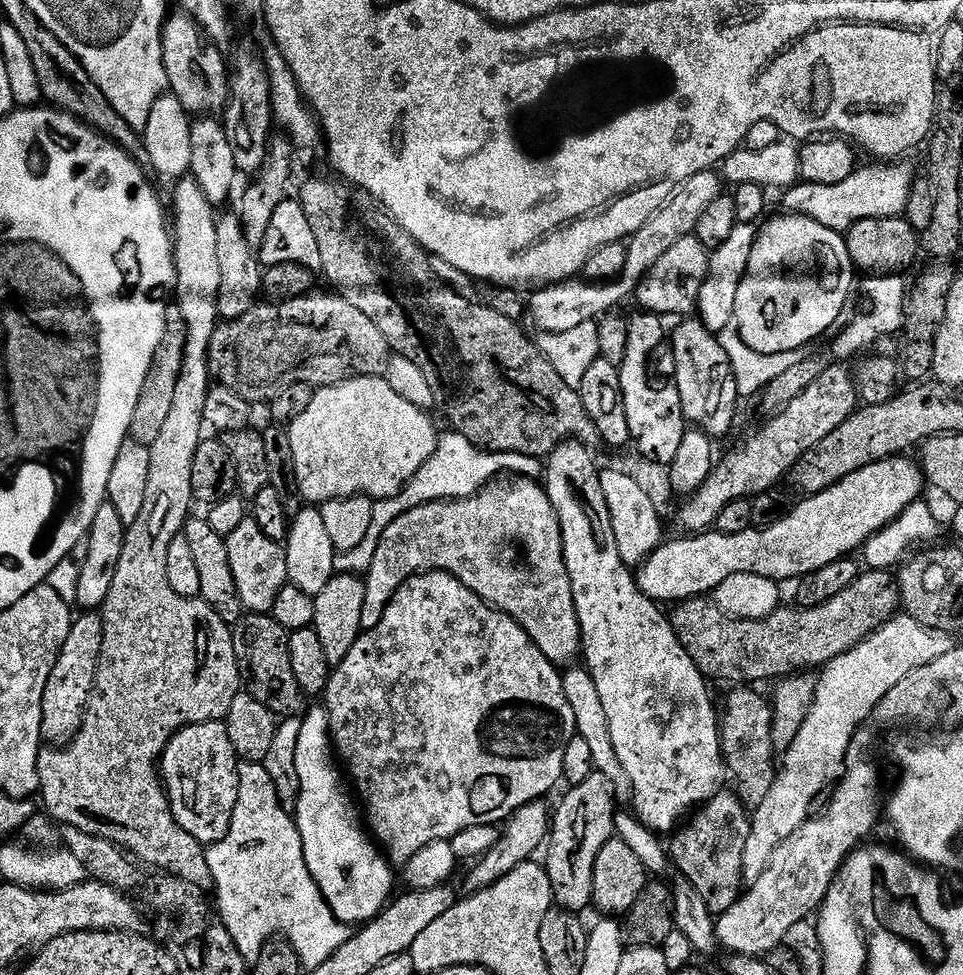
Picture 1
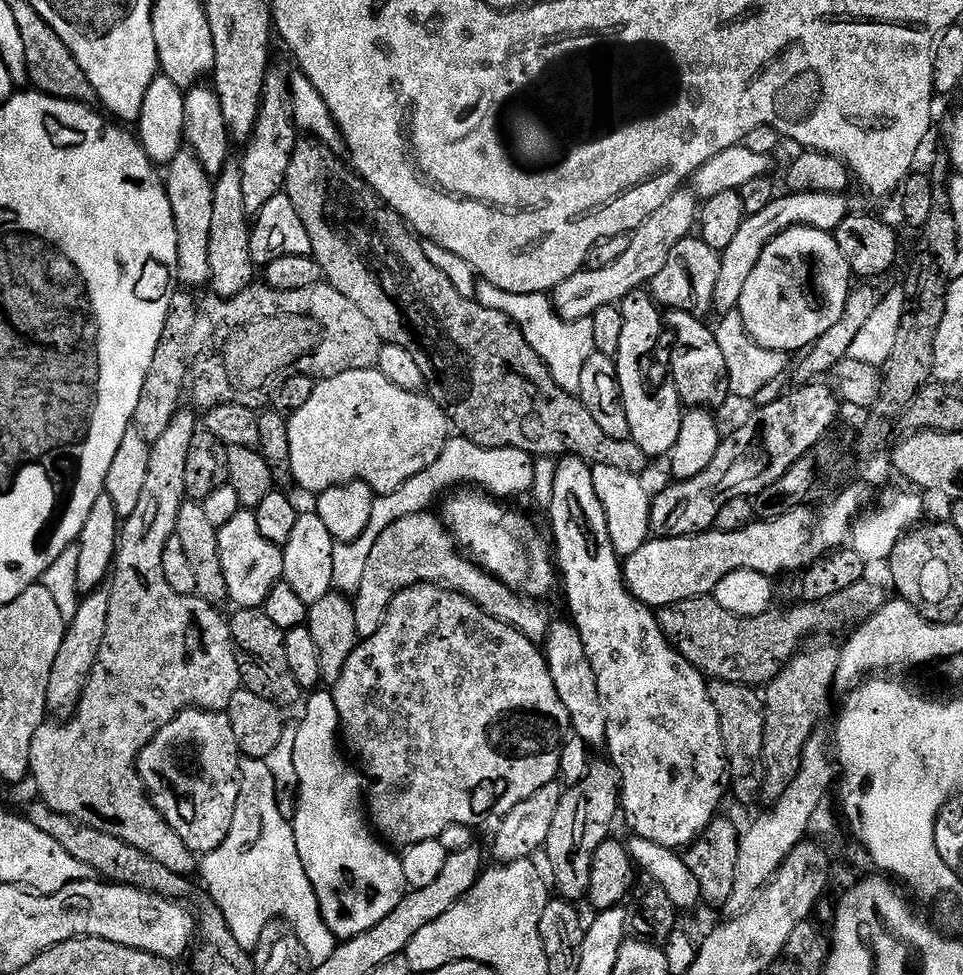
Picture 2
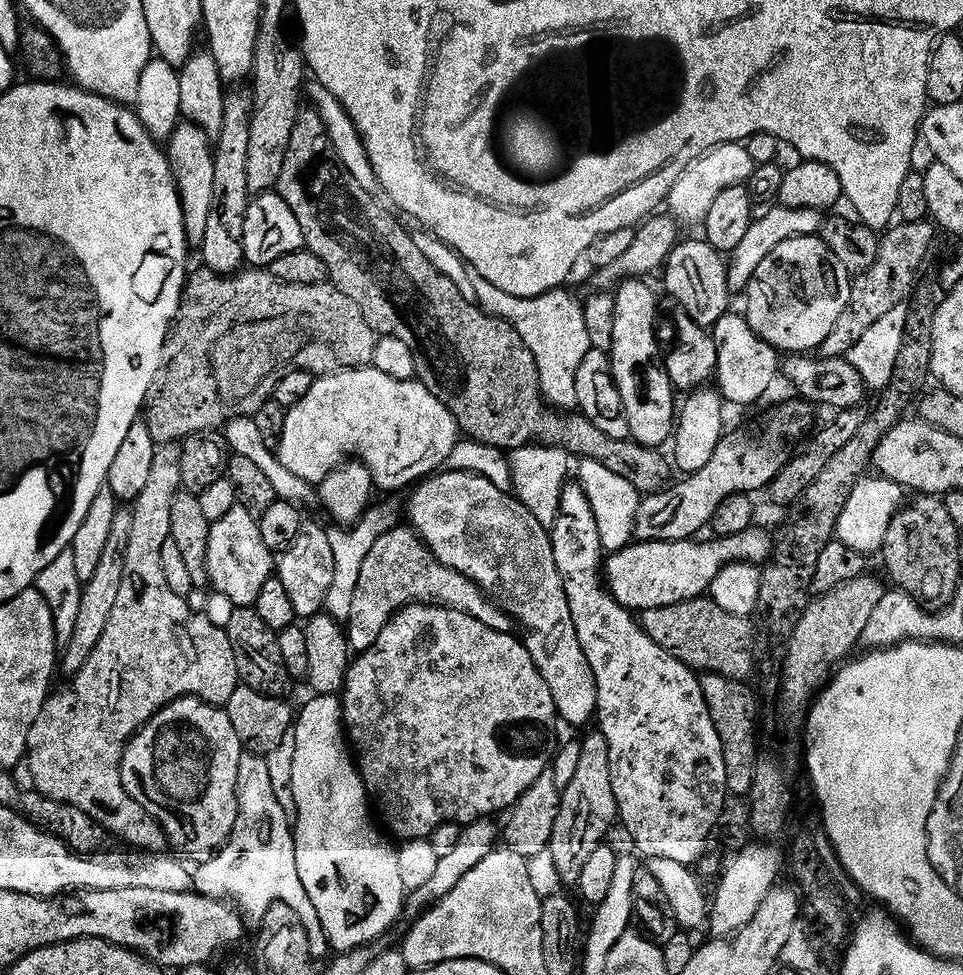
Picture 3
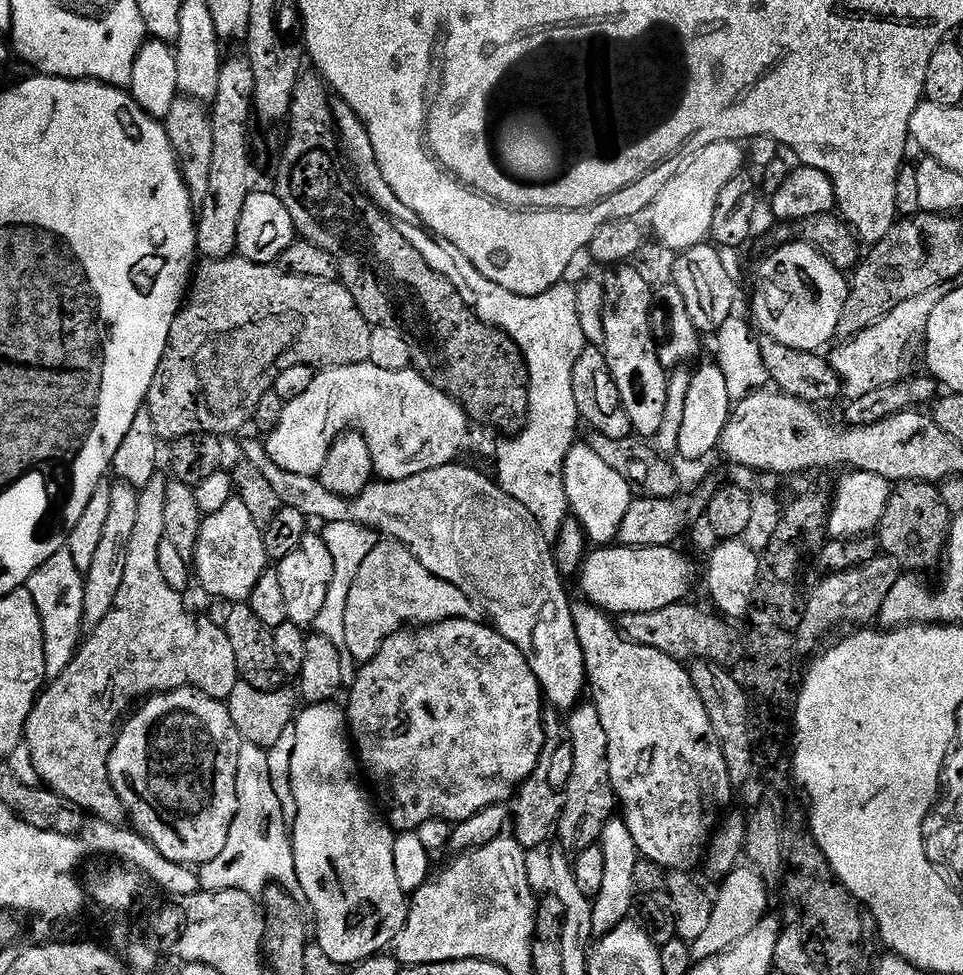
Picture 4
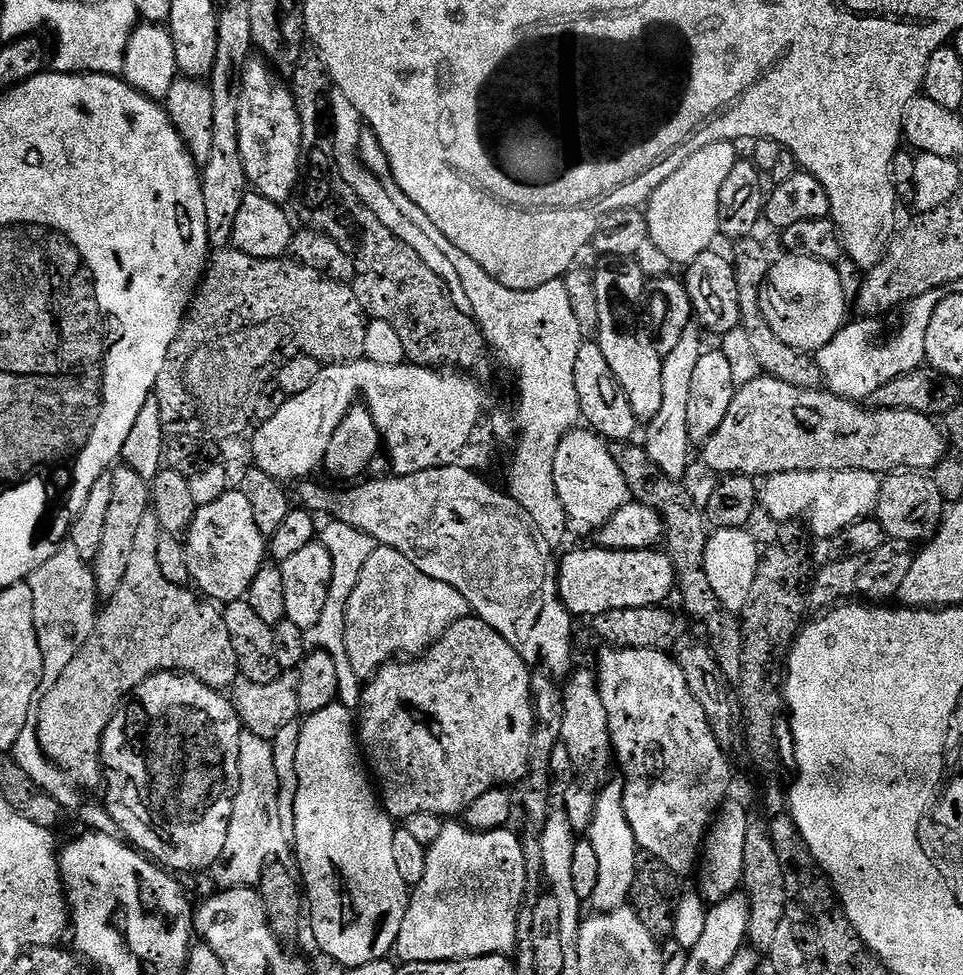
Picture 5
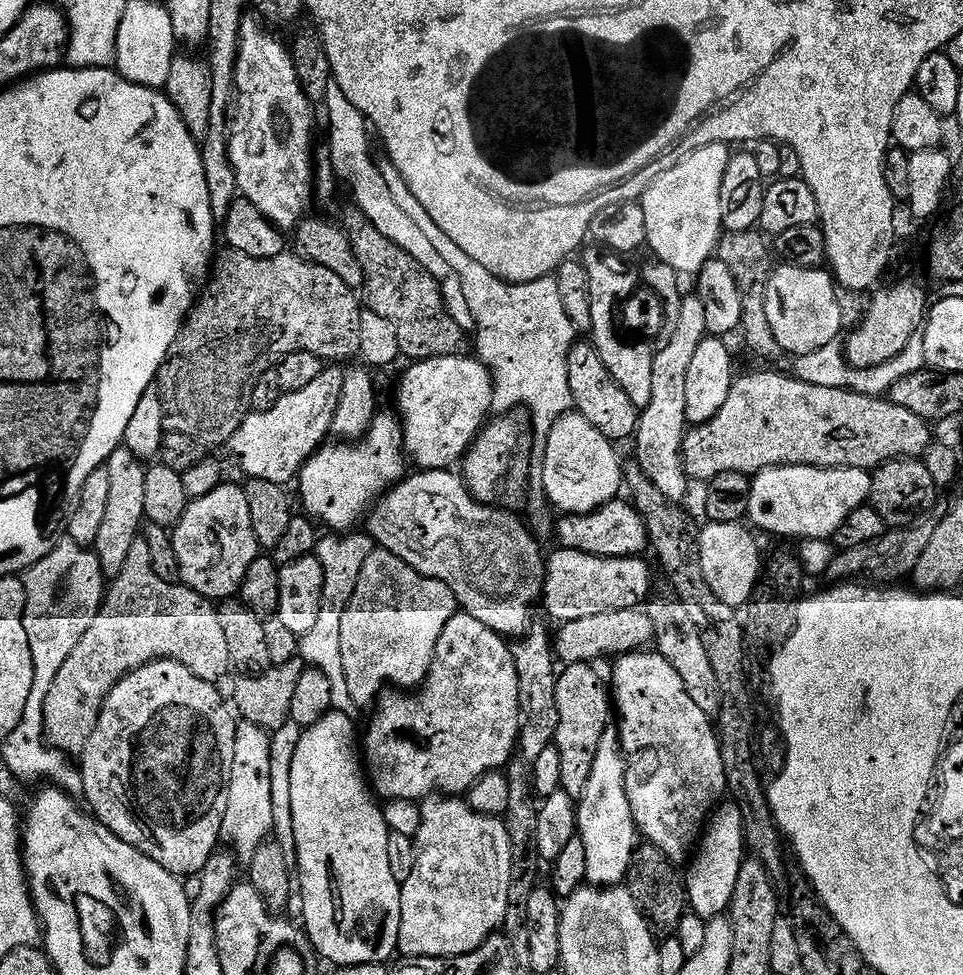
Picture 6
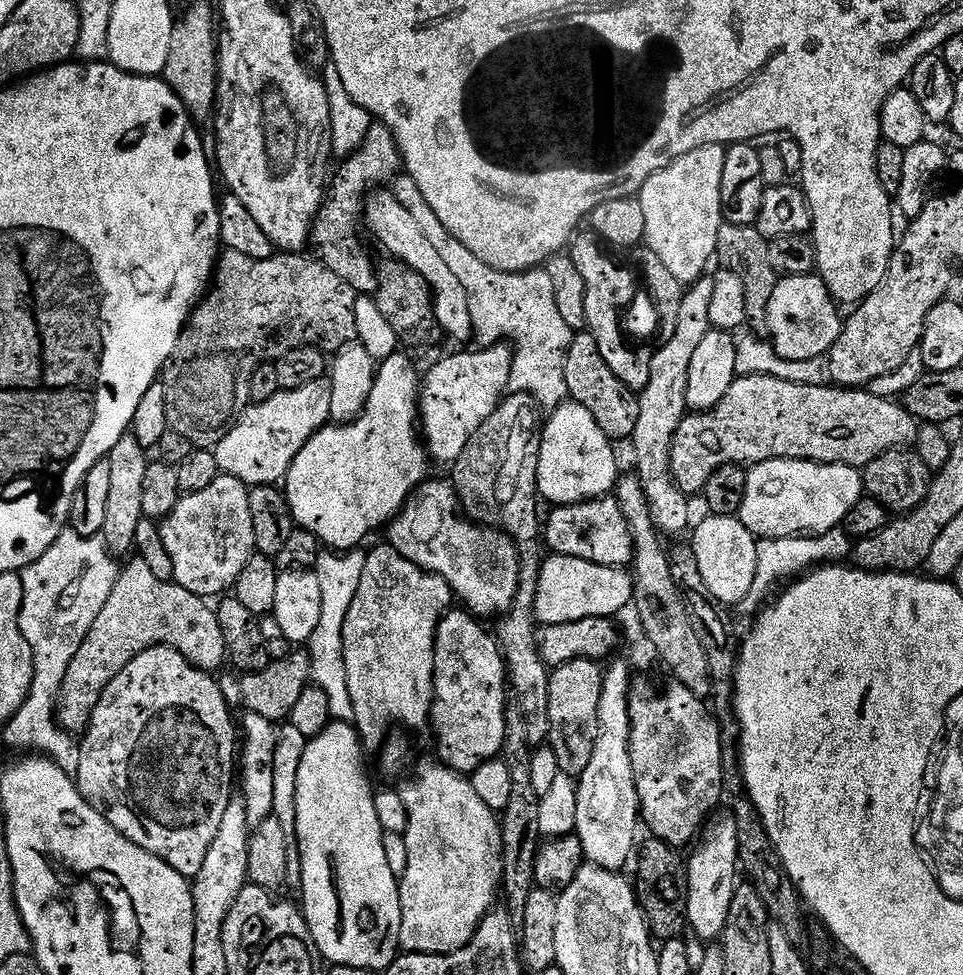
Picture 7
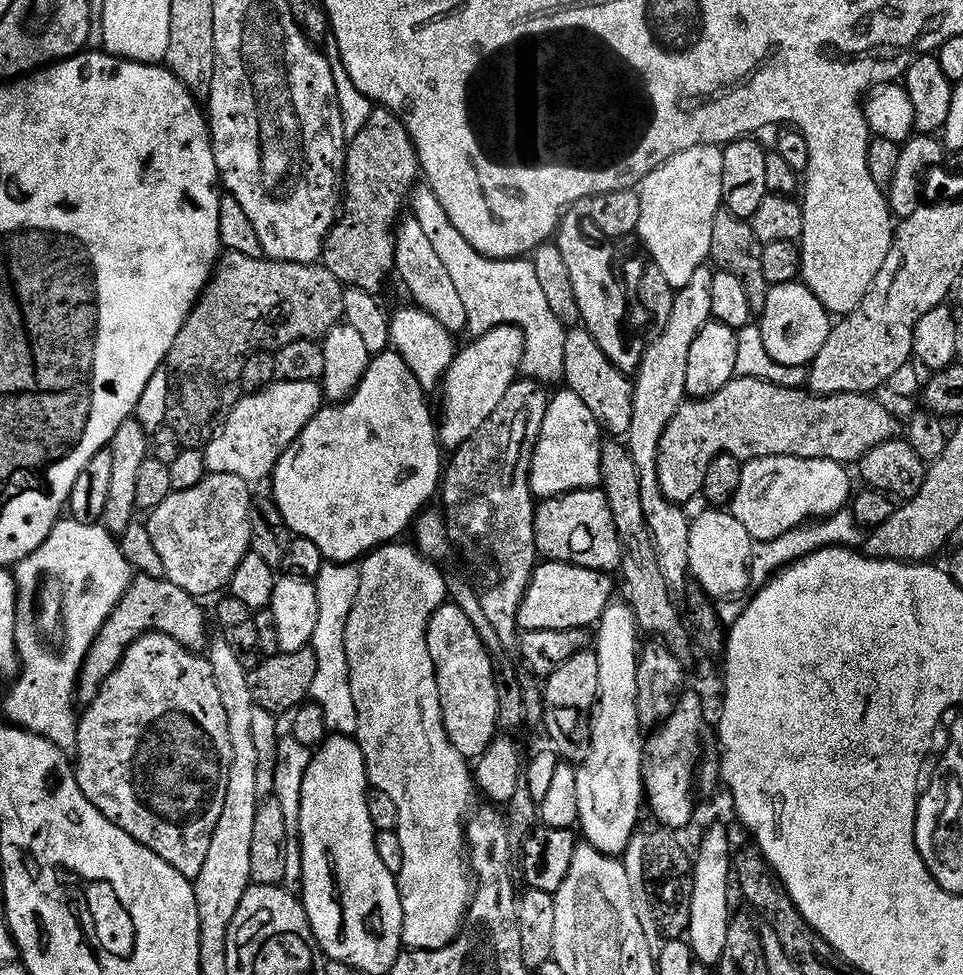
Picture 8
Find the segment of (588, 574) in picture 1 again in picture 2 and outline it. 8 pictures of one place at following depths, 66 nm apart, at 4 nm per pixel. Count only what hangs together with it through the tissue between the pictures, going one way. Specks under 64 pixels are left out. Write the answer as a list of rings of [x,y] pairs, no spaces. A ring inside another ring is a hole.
[[[577,456],[563,457],[556,465],[554,474],[554,494],[551,504],[547,505],[546,512],[552,519],[551,543],[554,545],[554,563],[558,569],[559,579],[564,584],[564,592],[568,595],[568,608],[572,611],[571,623],[576,625],[578,634],[582,638],[582,646],[586,646],[586,658],[590,658],[590,666],[594,666],[594,678],[598,678],[598,694],[602,698],[602,710],[606,710],[606,745],[610,763],[616,769],[616,775],[620,777],[620,808],[622,820],[632,827],[632,836],[641,836],[650,842],[656,842],[658,846],[666,846],[677,850],[687,849],[695,840],[700,839],[704,832],[717,819],[720,803],[726,796],[726,777],[728,775],[728,762],[724,758],[724,743],[722,742],[722,730],[718,726],[718,710],[714,702],[708,697],[709,681],[703,672],[699,672],[678,650],[672,648],[672,643],[665,638],[660,629],[660,623],[656,620],[656,612],[648,605],[638,602],[628,593],[628,587],[624,584],[624,570],[622,557],[614,550],[614,542],[610,542],[610,526],[606,526],[606,510],[602,506],[602,498],[598,498],[598,490],[594,490],[594,478],[592,477],[593,465],[587,460]]]

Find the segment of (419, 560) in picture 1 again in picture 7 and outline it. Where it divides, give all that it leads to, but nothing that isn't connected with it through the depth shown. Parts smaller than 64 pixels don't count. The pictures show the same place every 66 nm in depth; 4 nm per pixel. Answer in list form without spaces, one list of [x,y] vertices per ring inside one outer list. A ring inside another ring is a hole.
[[[390,546],[383,547],[368,552],[358,594],[354,594],[354,603],[346,613],[346,626],[342,626],[346,683],[350,685],[350,702],[354,702],[351,723],[360,733],[365,749],[373,754],[383,749],[385,740],[393,731],[392,724],[401,724],[404,728],[429,727],[434,699],[436,631],[454,604],[452,587],[442,577],[402,558],[398,550]]]

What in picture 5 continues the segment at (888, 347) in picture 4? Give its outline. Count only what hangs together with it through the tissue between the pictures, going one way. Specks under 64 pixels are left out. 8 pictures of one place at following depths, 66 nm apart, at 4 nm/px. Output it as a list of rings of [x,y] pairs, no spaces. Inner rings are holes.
[[[935,288],[925,296],[919,296],[911,300],[911,306],[903,309],[903,312],[905,311],[904,321],[901,322],[896,337],[893,340],[886,341],[885,344],[875,344],[877,324],[875,319],[860,318],[857,319],[857,324],[845,323],[842,331],[815,353],[815,362],[820,367],[823,376],[823,387],[827,391],[833,392],[835,396],[841,396],[844,400],[864,402],[880,386],[886,386],[888,382],[894,381],[900,375],[906,375],[907,372],[921,367],[926,360],[926,346],[922,342],[920,333],[921,321],[920,324],[916,321],[916,312],[912,308],[920,308],[924,304],[922,316],[927,321],[934,318],[934,310],[943,302],[945,295],[945,289]],[[851,356],[852,364],[848,364],[848,359]]]

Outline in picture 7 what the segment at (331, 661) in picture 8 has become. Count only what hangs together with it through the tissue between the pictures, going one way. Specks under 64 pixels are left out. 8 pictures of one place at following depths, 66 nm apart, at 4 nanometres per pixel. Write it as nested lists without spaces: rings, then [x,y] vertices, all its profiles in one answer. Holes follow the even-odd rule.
[[[335,550],[321,551],[316,560],[315,573],[322,589],[322,618],[318,618],[318,627],[309,638],[306,651],[312,663],[312,680],[315,687],[321,688],[330,702],[330,714],[336,722],[351,722],[354,718],[354,702],[350,702],[350,685],[346,683],[346,662],[342,654],[342,626],[346,626],[346,613],[354,603],[354,594],[358,594],[358,585],[362,582],[362,570],[366,570],[368,552],[353,550],[350,552],[337,552]]]

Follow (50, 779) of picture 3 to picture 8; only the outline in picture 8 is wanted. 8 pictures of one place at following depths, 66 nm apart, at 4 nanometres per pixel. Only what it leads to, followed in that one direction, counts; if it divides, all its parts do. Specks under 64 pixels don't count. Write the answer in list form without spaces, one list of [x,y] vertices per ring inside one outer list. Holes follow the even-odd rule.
[[[137,575],[118,606],[110,614],[110,618],[96,635],[92,649],[86,654],[86,660],[80,671],[78,683],[78,700],[87,706],[98,698],[100,687],[114,674],[114,670],[122,662],[126,650],[139,636],[148,632],[161,632],[172,636],[174,642],[186,646],[191,652],[203,653],[210,640],[208,620],[200,609],[201,601],[186,590],[171,584],[167,578],[159,580],[149,576]]]

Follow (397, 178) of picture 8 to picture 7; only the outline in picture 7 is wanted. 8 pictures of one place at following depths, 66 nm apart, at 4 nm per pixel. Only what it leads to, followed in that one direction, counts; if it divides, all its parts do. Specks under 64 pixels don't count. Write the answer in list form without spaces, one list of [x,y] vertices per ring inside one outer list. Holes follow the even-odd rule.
[[[376,122],[360,148],[340,166],[340,173],[331,177],[324,204],[312,224],[310,252],[318,263],[326,266],[326,270],[334,270],[334,274],[338,274],[346,286],[358,294],[372,294],[376,290],[377,265],[374,260],[372,264],[372,256],[360,237],[365,199],[372,187],[387,185],[401,175],[400,147],[392,131],[386,125]]]

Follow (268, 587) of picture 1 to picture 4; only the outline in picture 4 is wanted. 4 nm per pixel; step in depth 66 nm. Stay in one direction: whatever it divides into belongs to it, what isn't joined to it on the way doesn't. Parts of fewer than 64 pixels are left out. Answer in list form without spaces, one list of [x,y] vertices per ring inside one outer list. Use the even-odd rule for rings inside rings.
[[[234,498],[212,516],[204,517],[194,557],[194,576],[210,595],[227,602],[251,601],[254,586],[258,586],[258,580],[269,568],[263,531],[239,498]]]

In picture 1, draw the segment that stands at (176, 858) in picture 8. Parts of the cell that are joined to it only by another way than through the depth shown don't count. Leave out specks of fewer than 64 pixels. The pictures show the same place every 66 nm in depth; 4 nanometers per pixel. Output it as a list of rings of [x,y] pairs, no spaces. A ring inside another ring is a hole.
[[[211,720],[181,728],[164,748],[158,768],[162,773],[162,783],[168,794],[168,804],[172,807],[172,813],[181,830],[205,846],[211,846],[222,838],[226,838],[230,830],[234,806],[238,802],[238,786],[240,785],[238,757],[230,742],[227,723]]]

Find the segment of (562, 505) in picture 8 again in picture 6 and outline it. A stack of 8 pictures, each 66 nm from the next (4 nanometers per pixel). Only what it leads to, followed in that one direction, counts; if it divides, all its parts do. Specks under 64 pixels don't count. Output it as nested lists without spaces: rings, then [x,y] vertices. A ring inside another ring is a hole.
[[[624,498],[611,500],[598,510],[587,514],[565,515],[557,523],[554,536],[557,541],[560,539],[559,547],[602,558],[639,557],[644,554],[644,551],[648,552],[650,548],[647,526],[642,514],[632,502],[627,499],[624,501]]]

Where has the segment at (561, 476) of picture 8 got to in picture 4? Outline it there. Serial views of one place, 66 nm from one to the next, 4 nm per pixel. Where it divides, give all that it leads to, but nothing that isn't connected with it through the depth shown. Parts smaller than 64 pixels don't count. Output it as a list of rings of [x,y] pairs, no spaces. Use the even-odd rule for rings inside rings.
[[[591,443],[573,444],[564,467],[566,498],[571,515],[579,520],[589,541],[596,546],[612,546],[617,543],[622,526],[622,518],[630,510],[634,499],[633,486],[617,471],[602,462],[592,449]]]

